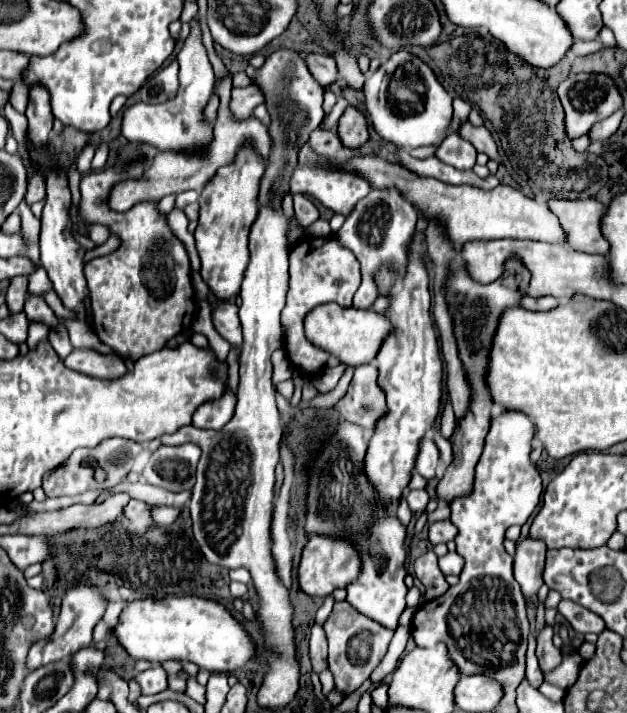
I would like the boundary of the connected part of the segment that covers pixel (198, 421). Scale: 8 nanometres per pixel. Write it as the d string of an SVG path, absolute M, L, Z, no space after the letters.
M228 389L222 395L222 399L200 405L192 417L192 425L198 429L222 429L232 419L234 405L236 405L236 397Z

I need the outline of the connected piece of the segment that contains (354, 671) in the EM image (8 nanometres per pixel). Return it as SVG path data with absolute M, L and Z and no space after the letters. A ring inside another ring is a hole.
M336 601L334 603L334 609L324 623L324 631L326 631L326 637L328 637L328 645L330 645L328 663L330 663L330 671L334 675L334 683L336 683L334 687L340 695L348 697L378 667L380 659L388 651L388 643L390 643L394 631L382 627L374 619L356 611L348 601Z

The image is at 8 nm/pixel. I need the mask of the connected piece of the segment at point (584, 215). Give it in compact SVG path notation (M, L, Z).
M596 199L578 201L550 201L552 211L558 215L564 231L568 231L568 245L584 253L610 253L610 243L602 233L602 217L606 207Z

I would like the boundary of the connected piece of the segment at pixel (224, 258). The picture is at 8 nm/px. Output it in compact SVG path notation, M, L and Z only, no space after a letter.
M242 149L232 165L220 167L200 193L200 219L194 231L196 249L202 261L200 275L212 295L228 301L240 293L244 271L248 267L248 231L258 211L258 185L264 175L264 163L252 149Z

